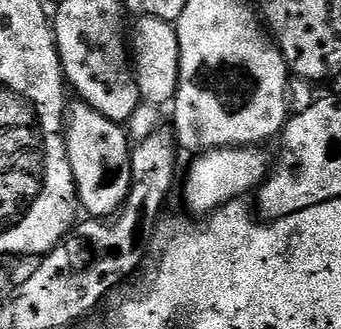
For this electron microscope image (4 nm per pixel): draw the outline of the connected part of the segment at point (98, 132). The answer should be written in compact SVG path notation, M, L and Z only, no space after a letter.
M80 101L68 104L64 132L80 210L94 220L108 220L124 205L132 187L130 136L122 124L103 117L103 113Z

